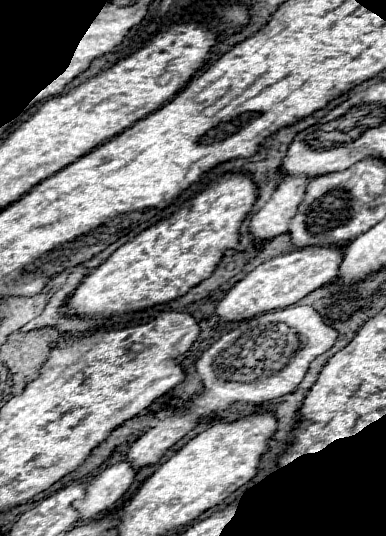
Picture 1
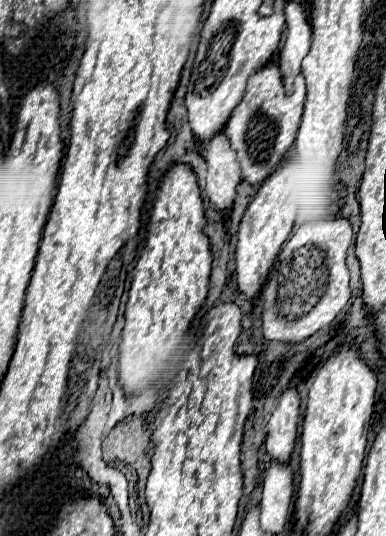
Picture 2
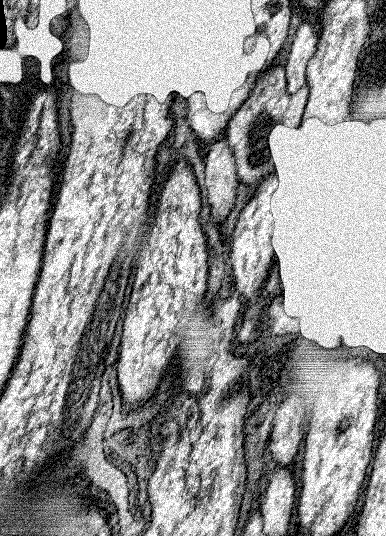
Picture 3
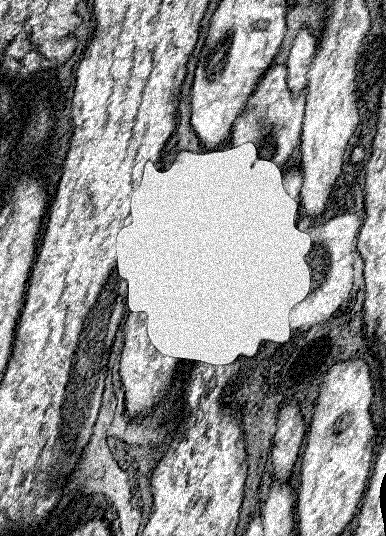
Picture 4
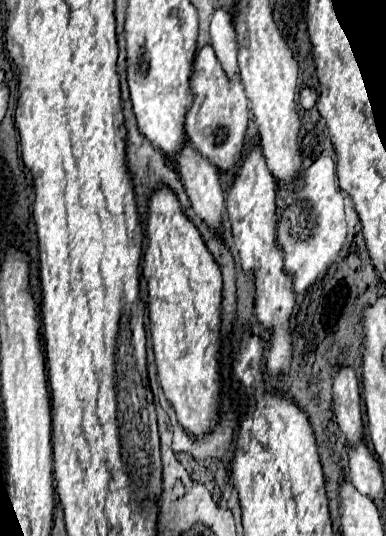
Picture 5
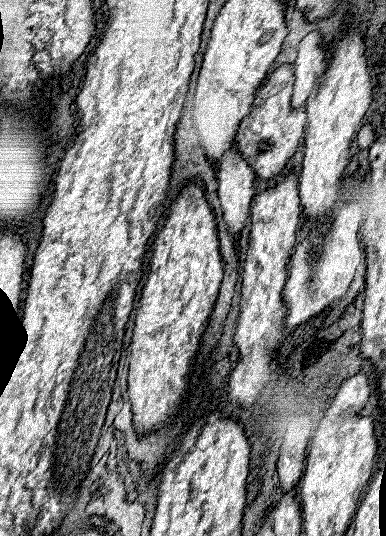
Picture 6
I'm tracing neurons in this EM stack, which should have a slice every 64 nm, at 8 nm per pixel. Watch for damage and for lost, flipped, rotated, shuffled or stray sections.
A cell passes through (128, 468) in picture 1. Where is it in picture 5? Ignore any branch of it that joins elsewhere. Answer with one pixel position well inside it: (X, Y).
(364, 471)

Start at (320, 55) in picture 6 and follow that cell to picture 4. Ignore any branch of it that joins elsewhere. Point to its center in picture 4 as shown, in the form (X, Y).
(305, 44)

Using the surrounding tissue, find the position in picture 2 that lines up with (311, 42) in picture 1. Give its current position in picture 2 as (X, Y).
(131, 21)

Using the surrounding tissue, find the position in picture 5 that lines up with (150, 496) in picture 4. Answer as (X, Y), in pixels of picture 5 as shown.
(234, 496)

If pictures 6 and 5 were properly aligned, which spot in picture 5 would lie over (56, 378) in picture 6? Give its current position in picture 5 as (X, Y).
(102, 426)

